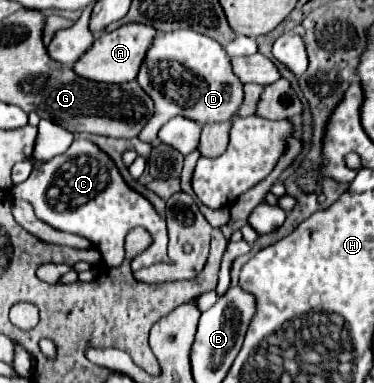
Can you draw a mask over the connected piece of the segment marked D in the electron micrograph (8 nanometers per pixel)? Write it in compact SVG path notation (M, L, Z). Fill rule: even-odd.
M190 28L158 32L154 36L154 44L150 44L146 52L146 58L142 60L136 80L154 100L154 116L140 132L142 140L146 134L152 136L146 142L156 140L158 130L174 116L186 116L200 126L228 122L244 100L244 84L232 72L230 58L222 46Z

